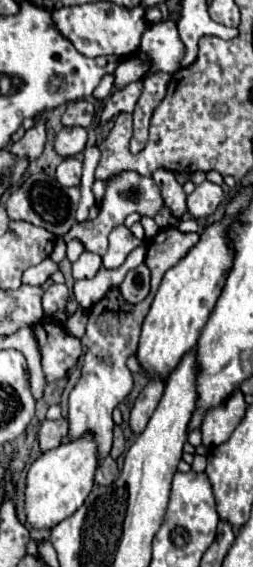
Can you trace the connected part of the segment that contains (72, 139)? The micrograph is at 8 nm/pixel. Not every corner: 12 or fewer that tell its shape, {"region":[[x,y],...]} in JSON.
{"region":[[62,128],[56,152],[64,158],[86,146],[84,128]]}

